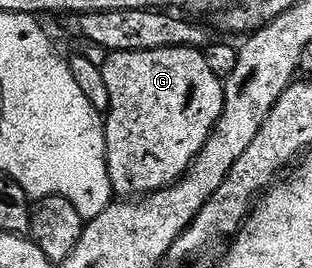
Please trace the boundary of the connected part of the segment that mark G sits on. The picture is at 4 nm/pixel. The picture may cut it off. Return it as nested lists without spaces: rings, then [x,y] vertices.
[[[156,46],[153,48],[136,48],[134,50],[115,50],[108,55],[106,62],[101,65],[103,72],[103,84],[107,87],[107,116],[105,112],[105,143],[107,145],[108,174],[111,176],[114,191],[119,194],[146,194],[157,192],[161,188],[167,188],[176,180],[182,178],[193,161],[199,156],[199,152],[206,146],[208,138],[215,131],[215,125],[219,122],[219,115],[223,112],[223,85],[222,79],[215,77],[211,68],[198,68],[191,64],[201,56],[200,49],[178,46]]]

